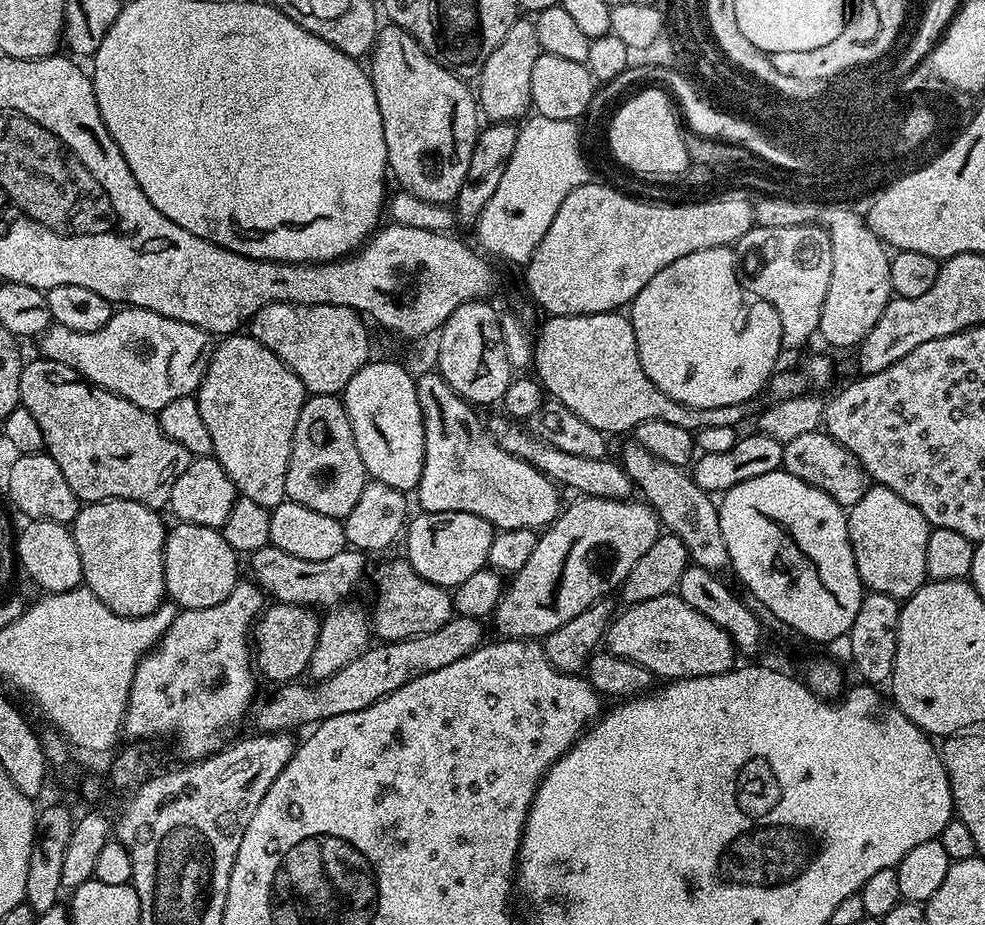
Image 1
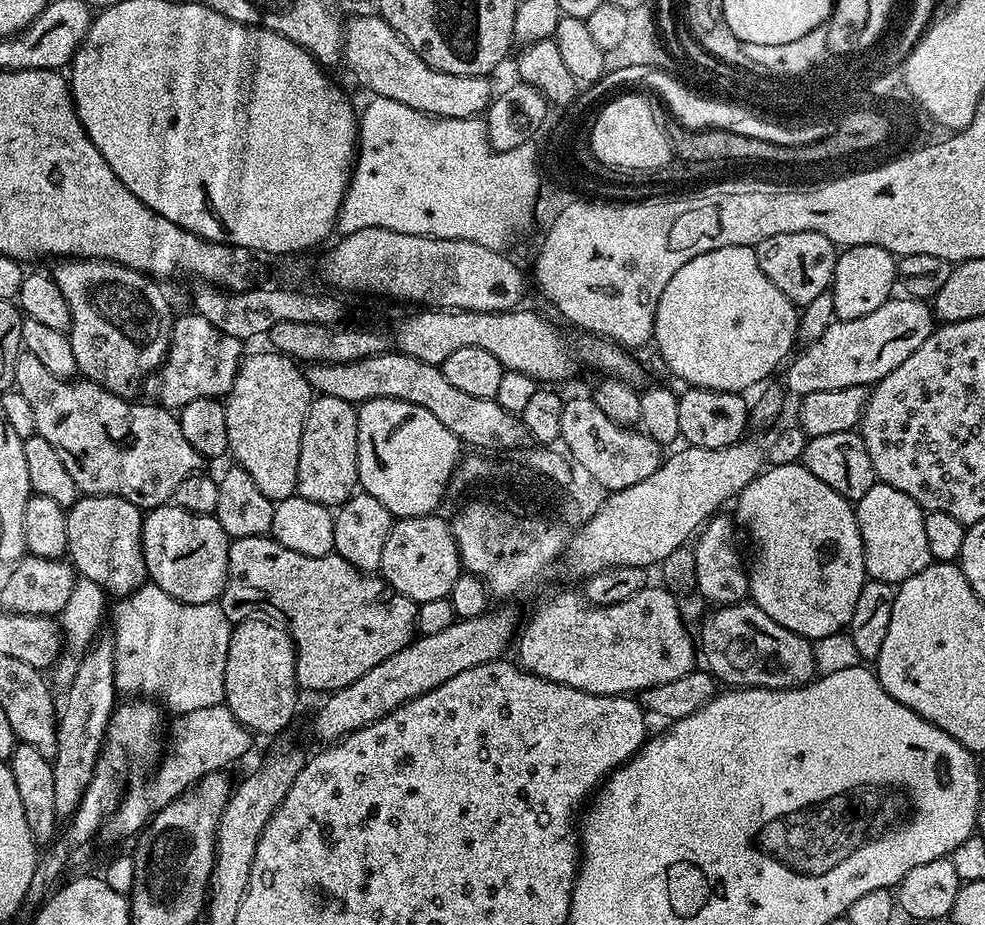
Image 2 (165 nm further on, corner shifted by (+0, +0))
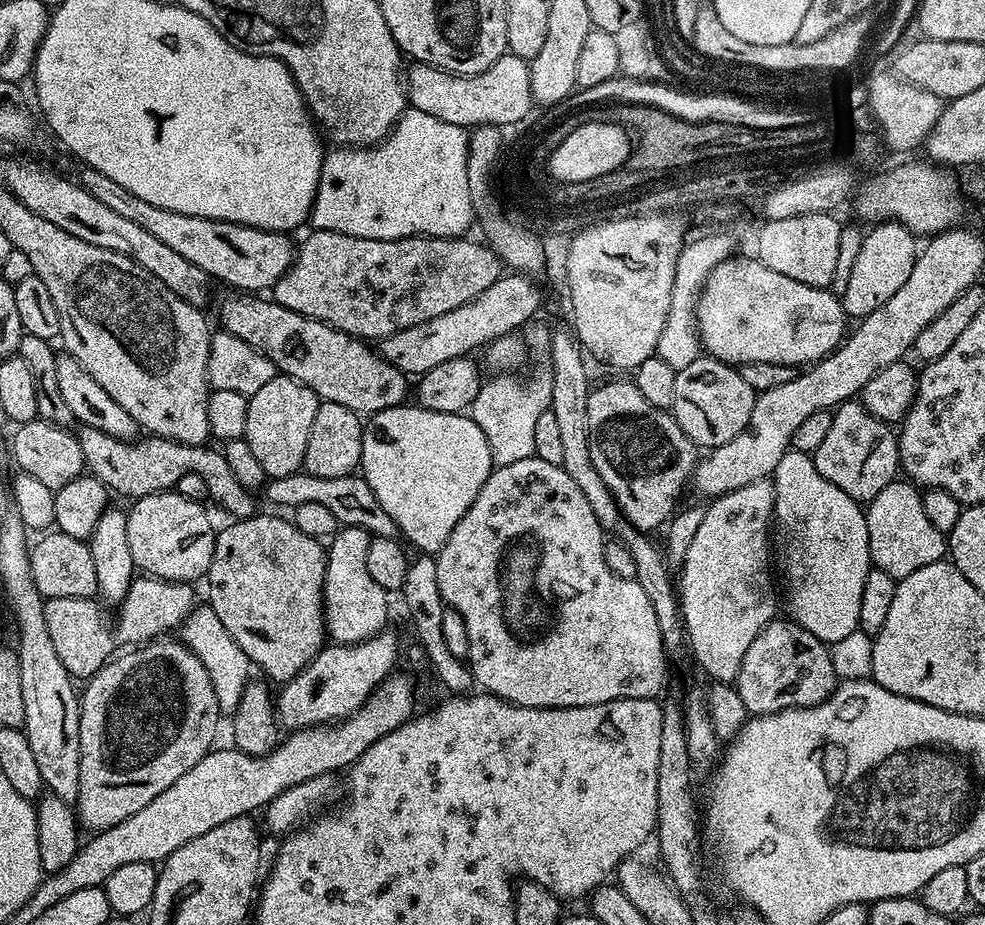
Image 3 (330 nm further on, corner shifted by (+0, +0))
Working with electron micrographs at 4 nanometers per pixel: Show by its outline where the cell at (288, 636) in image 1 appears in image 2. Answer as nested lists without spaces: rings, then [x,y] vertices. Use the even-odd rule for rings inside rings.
[[[263,618],[235,625],[226,656],[224,704],[251,732],[272,736],[292,720],[296,712],[296,647],[287,627]]]

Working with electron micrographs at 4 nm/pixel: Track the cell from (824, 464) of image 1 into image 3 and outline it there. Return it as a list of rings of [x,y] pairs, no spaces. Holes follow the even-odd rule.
[[[859,399],[837,404],[832,412],[830,431],[814,454],[816,469],[826,482],[834,482],[838,490],[846,490],[850,498],[867,502],[876,497],[901,471],[900,442],[893,425],[874,418]]]

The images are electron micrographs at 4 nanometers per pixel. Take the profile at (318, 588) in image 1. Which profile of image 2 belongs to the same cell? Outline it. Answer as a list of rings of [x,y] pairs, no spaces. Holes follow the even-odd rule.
[[[271,535],[238,538],[229,543],[228,581],[224,583],[224,593],[218,603],[233,625],[253,618],[283,621],[296,647],[296,683],[312,692],[331,694],[350,686],[350,682],[358,682],[358,678],[374,670],[378,662],[386,662],[386,658],[412,643],[418,632],[418,605],[395,592],[387,580],[376,574],[362,573],[350,566],[346,558],[335,554],[310,558],[298,554],[298,550],[286,550],[286,546],[273,540]]]

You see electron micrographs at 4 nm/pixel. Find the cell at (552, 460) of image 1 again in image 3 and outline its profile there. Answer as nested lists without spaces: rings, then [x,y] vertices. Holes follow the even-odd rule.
[[[228,294],[220,304],[219,327],[225,332],[234,334],[234,338],[242,338],[246,346],[254,346],[258,354],[270,358],[274,362],[277,373],[296,380],[304,388],[314,390],[321,401],[338,402],[338,406],[346,406],[346,410],[354,410],[361,414],[381,412],[387,408],[397,408],[410,396],[410,380],[398,366],[386,362],[383,356],[371,343],[359,336],[351,336],[342,330],[318,322],[309,316],[298,314],[294,310],[286,310],[286,306],[277,304],[271,298],[261,298],[256,294]]]

